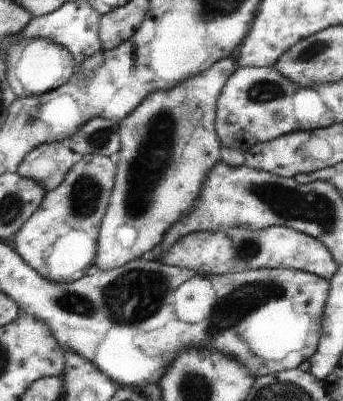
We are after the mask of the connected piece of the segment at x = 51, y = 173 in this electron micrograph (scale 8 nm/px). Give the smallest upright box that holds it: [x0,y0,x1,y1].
[17,142,80,190]

